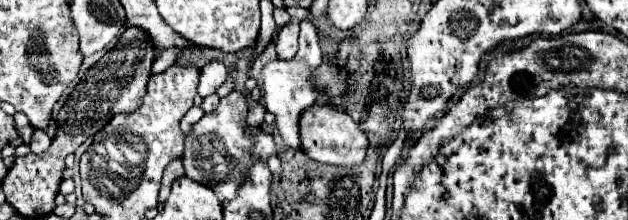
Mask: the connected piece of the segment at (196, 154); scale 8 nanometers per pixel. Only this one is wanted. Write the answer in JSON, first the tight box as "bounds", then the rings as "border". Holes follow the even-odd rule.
{"bounds":[182,90,276,202],"border":[[[234,90],[220,100],[220,106],[214,112],[202,116],[192,126],[192,138],[188,134],[184,140],[182,160],[184,160],[186,176],[212,188],[222,202],[228,202],[228,198],[232,200],[232,196],[236,196],[240,188],[240,180],[244,180],[244,170],[252,166],[252,160],[266,162],[266,158],[276,156],[274,140],[264,130],[252,130],[244,126],[246,110],[248,110],[246,96]],[[248,132],[254,132],[256,138],[250,138]],[[252,144],[254,144],[254,150],[250,148]]]}

